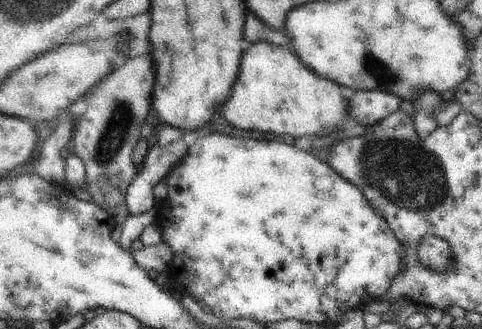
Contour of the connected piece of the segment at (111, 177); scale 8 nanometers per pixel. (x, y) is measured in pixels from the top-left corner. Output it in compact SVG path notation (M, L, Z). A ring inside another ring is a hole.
M152 55L118 61L120 65L98 89L86 98L86 112L71 133L71 151L82 158L86 170L86 191L92 203L101 209L115 209L125 203L126 192L139 172L132 161L133 149L141 139L140 131L152 107L152 91L156 83L156 65Z

